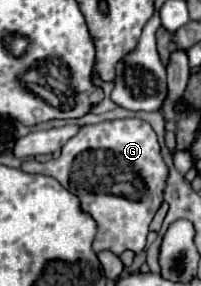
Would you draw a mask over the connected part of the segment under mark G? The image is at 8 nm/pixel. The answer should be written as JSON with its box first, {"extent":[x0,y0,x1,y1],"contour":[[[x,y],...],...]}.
{"extent":[21,117,169,255],"contour":[[[133,117],[133,119],[115,119],[115,121],[103,121],[97,125],[87,125],[63,145],[63,151],[57,159],[51,159],[45,163],[27,159],[21,163],[21,169],[25,173],[51,175],[67,191],[73,191],[81,199],[81,209],[89,213],[97,223],[97,235],[93,241],[95,253],[103,249],[109,249],[115,255],[121,255],[127,249],[133,251],[135,255],[143,253],[147,233],[149,233],[149,223],[153,221],[157,209],[163,203],[163,191],[167,185],[167,175],[169,175],[169,169],[161,157],[161,145],[149,123]]]}

